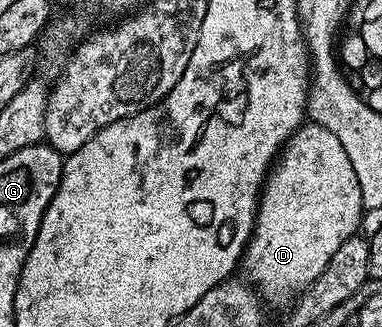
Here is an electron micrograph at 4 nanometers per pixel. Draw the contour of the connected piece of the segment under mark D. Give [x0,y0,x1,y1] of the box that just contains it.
[242,122,365,307]

